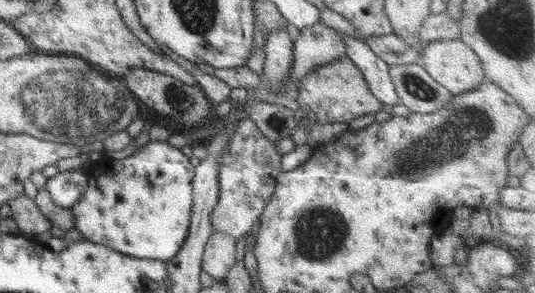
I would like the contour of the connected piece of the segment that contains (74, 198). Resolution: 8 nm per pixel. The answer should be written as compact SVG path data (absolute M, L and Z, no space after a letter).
M65 169L46 182L46 190L51 194L53 203L62 208L74 206L82 197L87 182L91 180L87 171Z

